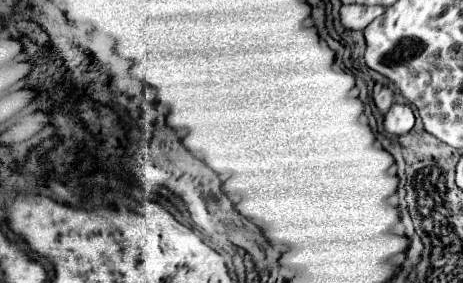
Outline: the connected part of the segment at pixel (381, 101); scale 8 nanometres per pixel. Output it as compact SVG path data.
M376 83L374 85L374 103L382 113L386 113L390 109L390 105L394 103L394 89L388 85Z

